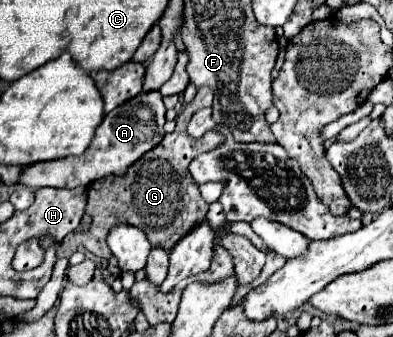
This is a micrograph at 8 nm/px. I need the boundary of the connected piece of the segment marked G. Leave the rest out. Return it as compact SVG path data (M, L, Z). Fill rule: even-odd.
M207 86L198 88L194 100L185 106L183 112L177 116L175 132L167 134L157 148L149 150L141 160L137 160L127 170L125 176L115 176L115 178L107 176L107 178L93 182L87 188L85 212L91 214L91 218L93 218L91 228L89 228L89 232L68 234L57 246L57 257L67 256L69 258L79 246L82 246L99 258L107 258L109 228L113 228L113 224L123 224L123 222L143 230L147 240L151 242L151 246L163 248L169 254L169 248L173 248L173 244L177 244L177 240L181 240L181 236L185 236L185 232L189 232L189 228L195 228L197 224L201 224L201 220L205 220L205 212L207 212L209 204L201 198L199 186L189 176L187 166L195 156L221 146L225 137L220 132L212 130L199 140L195 140L195 138L187 136L185 128L187 128L189 118L195 112L205 106L212 106L213 97L214 92L211 88Z

